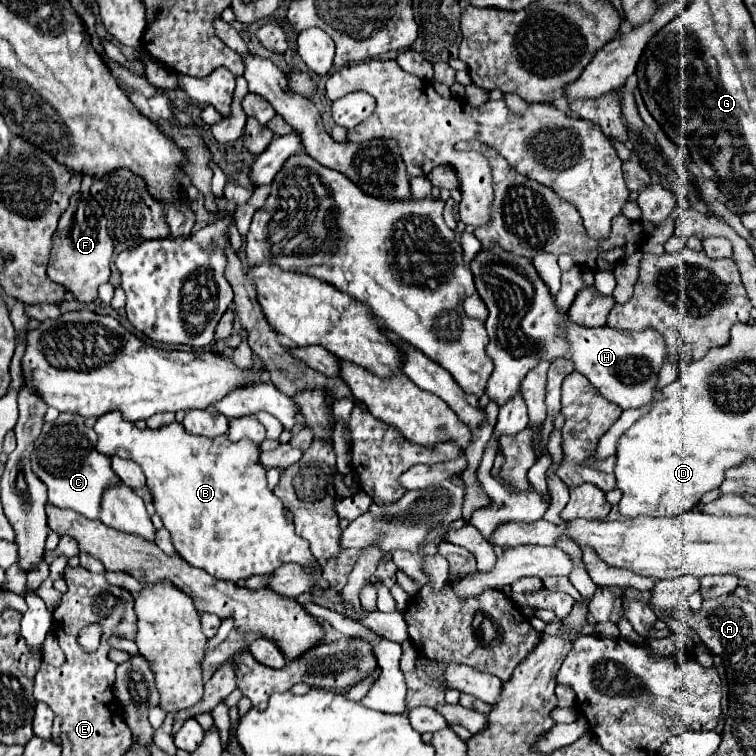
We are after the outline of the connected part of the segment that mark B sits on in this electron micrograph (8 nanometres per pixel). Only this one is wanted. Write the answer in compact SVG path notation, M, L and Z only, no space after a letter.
M106 413L100 417L94 425L94 431L98 435L96 449L100 453L132 459L142 467L156 513L160 515L164 527L170 531L176 553L190 565L206 569L210 575L222 581L238 581L252 575L272 573L284 563L296 563L314 575L310 589L312 593L326 591L330 587L328 581L316 571L318 563L310 553L308 541L294 533L294 525L284 515L282 501L268 489L266 467L258 461L260 447L252 445L252 441L242 439L232 443L226 439L226 435L214 439L190 435L176 421L160 429L138 429L134 423L124 421L120 413Z

